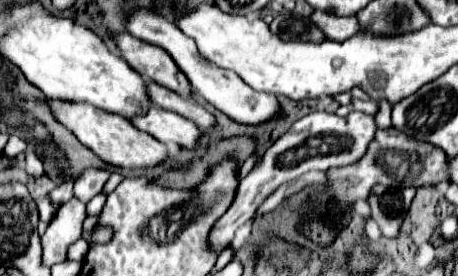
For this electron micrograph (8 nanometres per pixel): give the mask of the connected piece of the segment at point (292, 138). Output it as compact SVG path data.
M351 110L349 116L339 118L335 114L327 112L313 112L301 120L297 120L283 136L279 136L261 156L259 164L241 180L237 196L231 204L231 208L225 212L221 220L217 220L215 228L211 230L211 244L219 248L219 252L231 244L235 230L243 226L247 220L255 216L255 210L261 206L261 202L273 194L281 184L291 182L293 178L299 178L311 170L325 172L327 168L335 166L347 166L359 160L363 152L367 150L367 144L375 138L375 122L369 114Z

